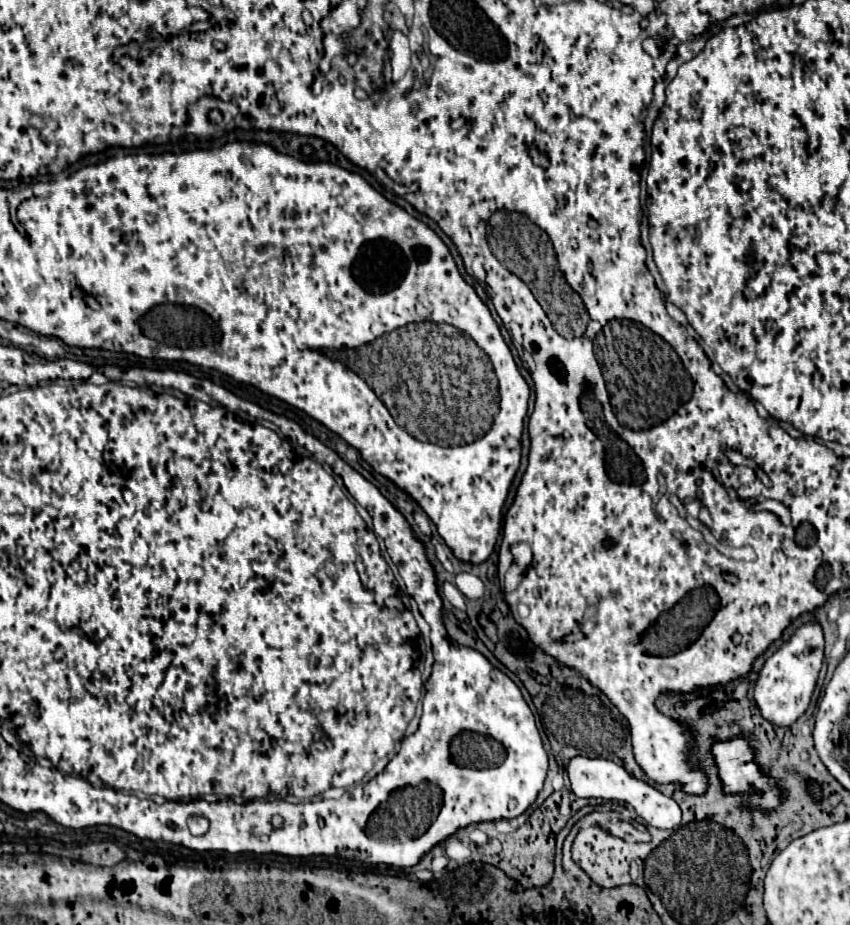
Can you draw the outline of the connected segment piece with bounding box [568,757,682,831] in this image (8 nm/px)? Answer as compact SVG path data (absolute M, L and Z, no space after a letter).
M574 757L568 765L568 775L572 783L572 793L578 797L594 797L594 799L616 799L624 801L634 807L634 811L644 819L644 823L658 827L658 829L676 829L680 825L682 811L678 805L670 805L670 797L662 795L658 789L654 789L648 783L642 783L634 777L630 777L622 767L618 767L614 761L606 759L588 759L588 757Z

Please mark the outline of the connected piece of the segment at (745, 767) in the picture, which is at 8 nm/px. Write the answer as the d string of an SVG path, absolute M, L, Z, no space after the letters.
M738 737L734 741L728 741L728 743L722 743L722 741L716 741L714 747L714 757L716 757L716 763L720 767L720 779L724 783L724 791L726 793L744 793L750 801L750 807L752 809L758 809L758 807L766 807L766 809L774 809L778 805L778 799L780 797L780 787L776 785L776 781L768 775L764 775L760 771L760 767L754 763L754 749L750 747L748 743L748 737Z

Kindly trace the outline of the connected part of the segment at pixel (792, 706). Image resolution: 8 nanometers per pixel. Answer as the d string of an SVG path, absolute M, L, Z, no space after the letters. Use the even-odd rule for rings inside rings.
M806 623L802 625L784 647L780 647L772 657L766 659L760 677L754 687L754 701L762 717L776 727L792 727L798 717L810 707L810 699L816 687L816 679L824 661L824 635L820 625Z

